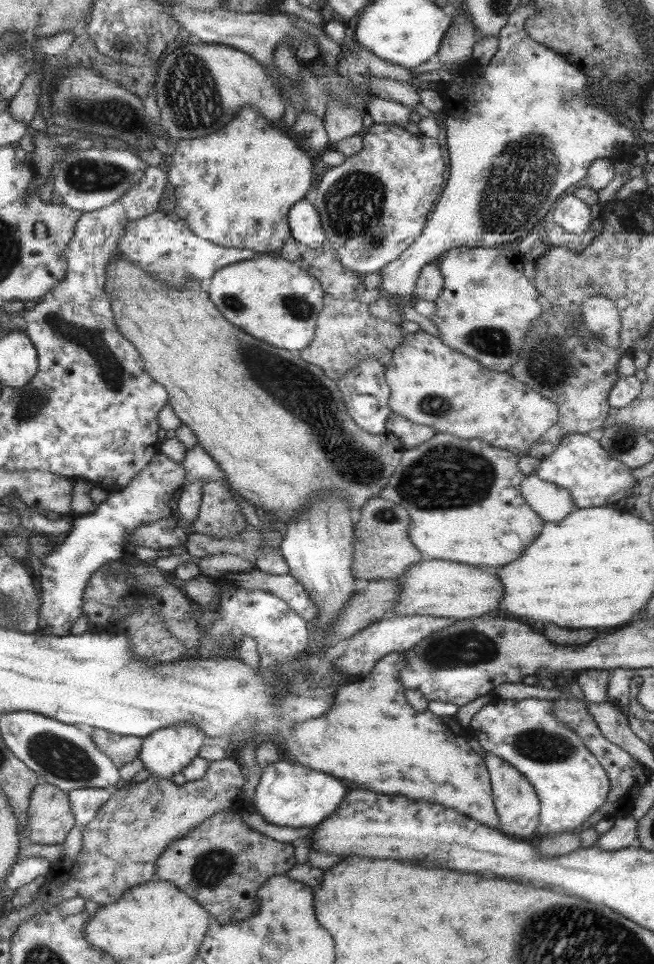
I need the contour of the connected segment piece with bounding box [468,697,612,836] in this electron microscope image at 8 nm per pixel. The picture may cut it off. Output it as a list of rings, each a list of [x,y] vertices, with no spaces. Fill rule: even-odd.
[[[494,697],[473,716],[468,727],[472,736],[478,739],[486,752],[512,764],[535,788],[541,805],[536,832],[543,836],[579,831],[588,817],[605,805],[612,788],[605,767],[597,761],[593,751],[589,750],[584,740],[571,726],[566,726],[554,714],[554,702],[555,700],[540,700],[540,698],[506,700]]]

